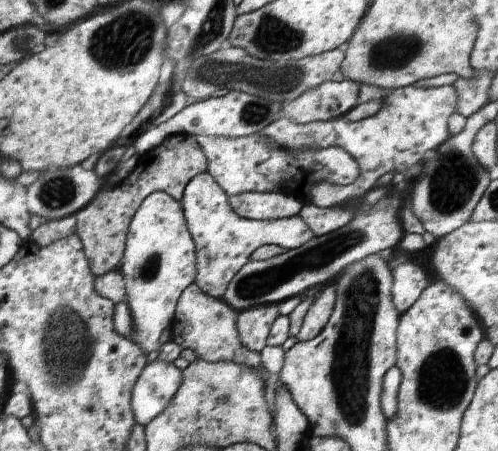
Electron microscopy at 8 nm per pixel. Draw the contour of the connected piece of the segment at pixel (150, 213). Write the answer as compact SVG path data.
M162 191L150 193L133 215L127 231L120 269L113 269L93 283L97 295L113 301L126 301L133 319L130 340L147 354L165 339L161 333L172 326L181 292L196 279L196 247L189 233L181 204Z

